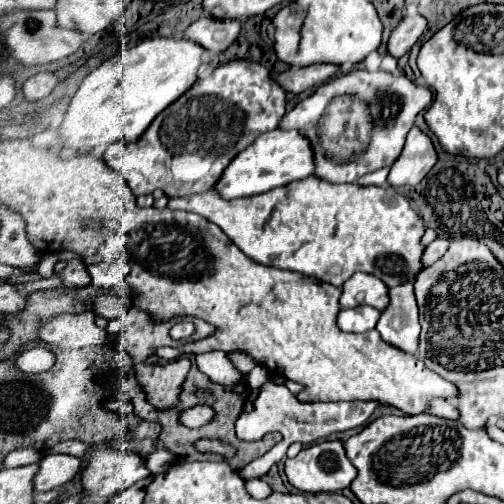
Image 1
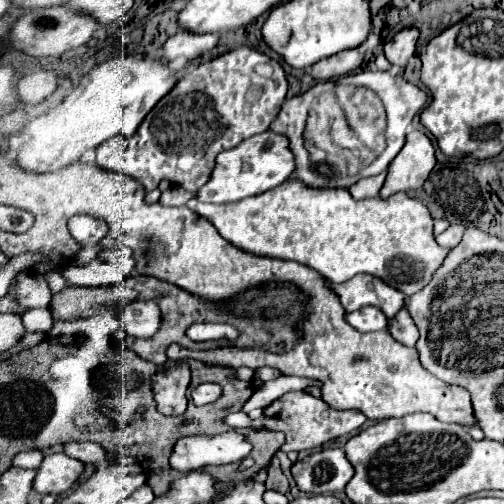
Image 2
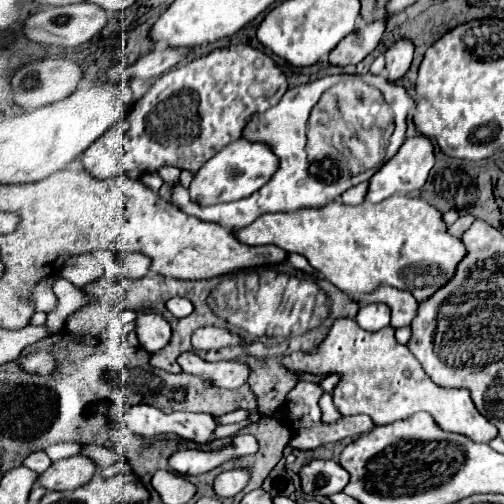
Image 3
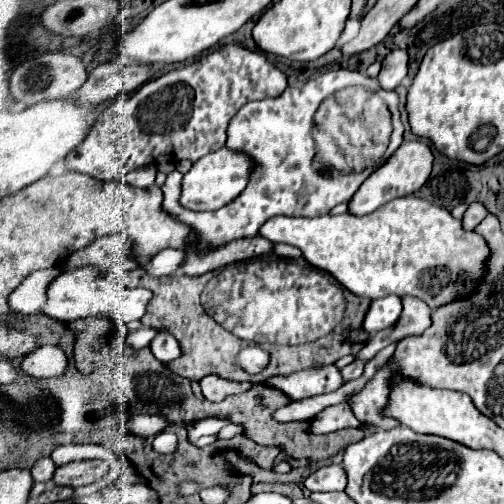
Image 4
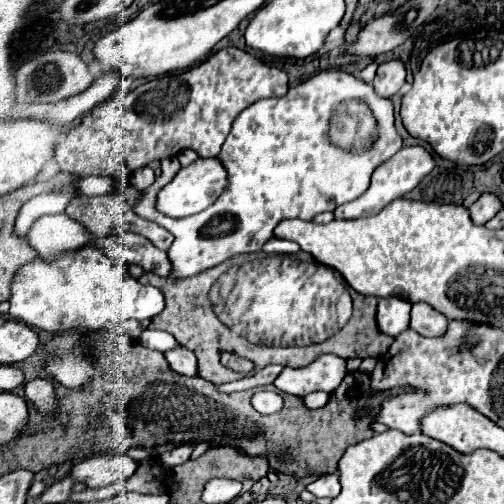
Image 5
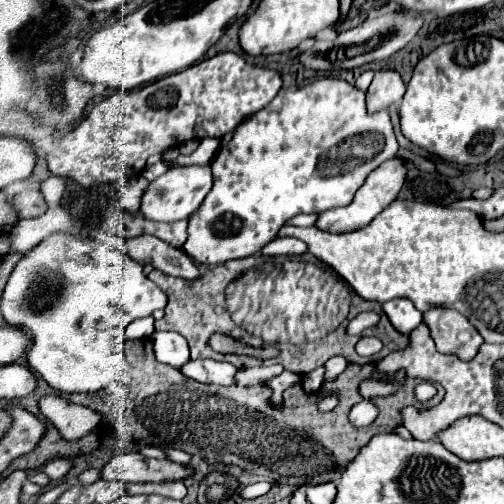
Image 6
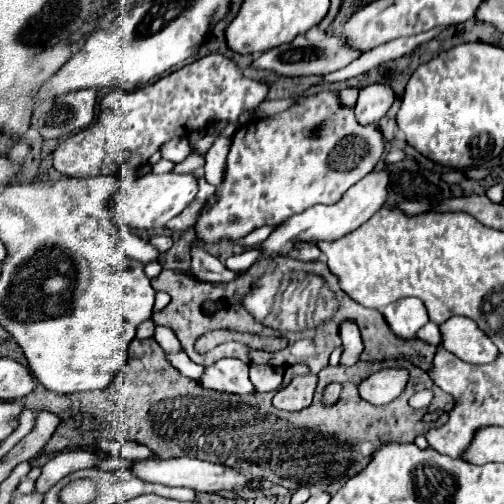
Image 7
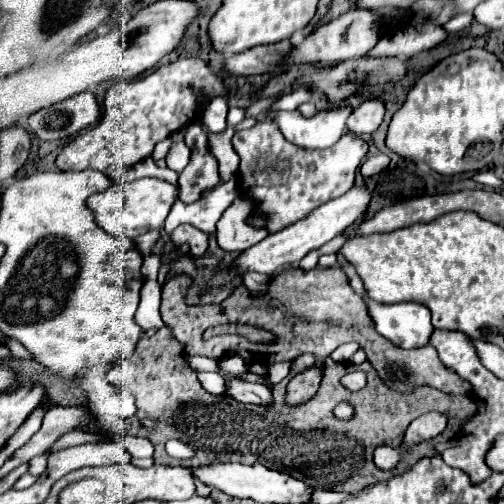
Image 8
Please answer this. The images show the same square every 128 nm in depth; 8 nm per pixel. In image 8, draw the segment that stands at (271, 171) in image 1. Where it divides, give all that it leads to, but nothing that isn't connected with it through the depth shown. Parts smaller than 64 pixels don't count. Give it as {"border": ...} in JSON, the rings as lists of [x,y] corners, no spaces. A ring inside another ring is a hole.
{"border":[[[140,178],[134,182],[114,182],[108,190],[90,196],[88,208],[94,212],[98,226],[112,236],[136,240],[138,236],[162,228],[174,202],[178,200],[178,184],[160,178]]]}

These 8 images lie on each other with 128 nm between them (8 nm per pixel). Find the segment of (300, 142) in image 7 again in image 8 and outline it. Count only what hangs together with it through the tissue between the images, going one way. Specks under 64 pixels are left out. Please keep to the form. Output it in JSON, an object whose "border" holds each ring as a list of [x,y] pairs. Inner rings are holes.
{"border":[[[258,122],[248,130],[236,132],[232,136],[232,146],[240,156],[236,172],[240,192],[254,200],[250,216],[262,216],[270,232],[302,220],[304,216],[308,216],[308,212],[312,212],[312,208],[338,198],[344,190],[350,190],[354,186],[356,172],[370,150],[370,144],[352,132],[342,134],[342,138],[332,148],[306,150],[290,144],[276,128],[276,124],[264,122]]]}

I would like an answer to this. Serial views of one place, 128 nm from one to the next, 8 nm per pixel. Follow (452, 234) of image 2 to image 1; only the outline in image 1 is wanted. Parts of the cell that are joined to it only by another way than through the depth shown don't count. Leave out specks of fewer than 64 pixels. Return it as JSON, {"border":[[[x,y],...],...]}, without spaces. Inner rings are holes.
{"border":[[[436,238],[430,246],[426,246],[424,252],[422,252],[422,258],[420,258],[422,270],[430,268],[446,252],[446,248],[448,248],[448,240],[446,238]]]}

